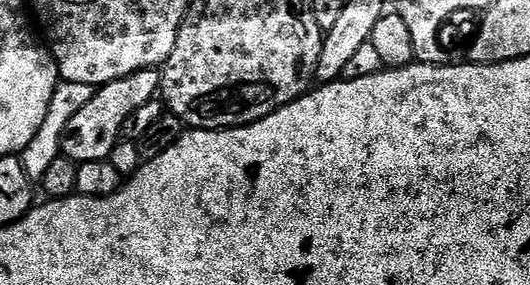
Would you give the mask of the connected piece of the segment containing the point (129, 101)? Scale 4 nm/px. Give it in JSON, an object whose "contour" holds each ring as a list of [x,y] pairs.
{"contour":[[[155,68],[133,72],[121,80],[98,87],[93,100],[89,100],[89,104],[85,104],[66,125],[59,145],[60,153],[77,163],[110,159],[113,148],[121,140],[122,124],[133,112],[154,99],[160,90],[161,74]]]}

